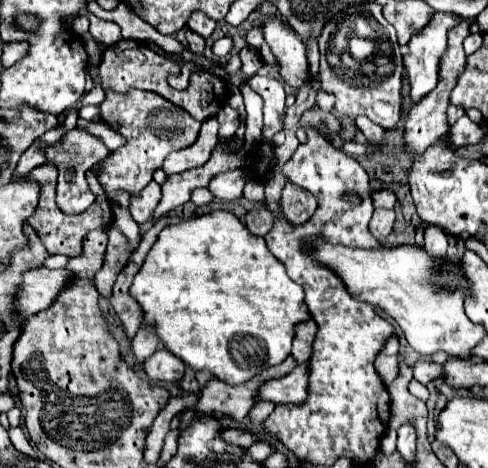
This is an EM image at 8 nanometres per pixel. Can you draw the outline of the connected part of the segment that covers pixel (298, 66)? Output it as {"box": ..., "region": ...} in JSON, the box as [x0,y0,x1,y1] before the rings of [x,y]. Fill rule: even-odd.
{"box":[264,17,308,89],"region":[[[270,17],[264,25],[264,37],[270,49],[274,51],[278,59],[278,69],[282,79],[292,85],[294,89],[300,89],[308,83],[308,61],[306,61],[306,47],[298,39],[298,35],[286,27],[278,17]]]}

